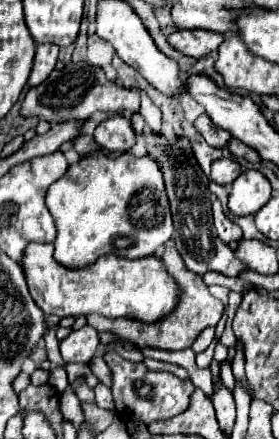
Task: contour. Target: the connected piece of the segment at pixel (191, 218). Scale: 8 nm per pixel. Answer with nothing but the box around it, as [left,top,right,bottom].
[142,130,246,276]

